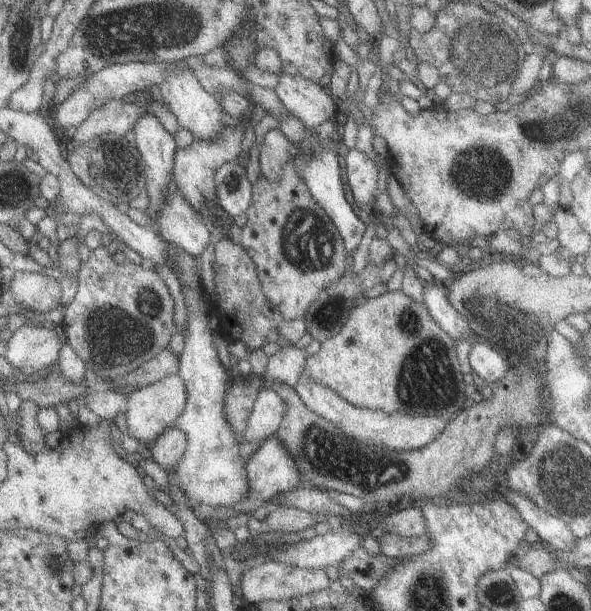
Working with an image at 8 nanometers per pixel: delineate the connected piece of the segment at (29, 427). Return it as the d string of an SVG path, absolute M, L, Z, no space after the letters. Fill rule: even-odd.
M23 400L18 411L16 411L20 443L30 453L40 453L46 445L44 442L46 434L37 422L39 411L39 405L30 400Z

